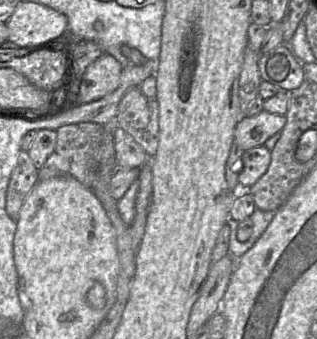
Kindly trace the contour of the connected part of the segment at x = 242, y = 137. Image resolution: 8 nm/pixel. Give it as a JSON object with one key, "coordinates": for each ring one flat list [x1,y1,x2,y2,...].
{"coordinates":[[261,111,253,117,242,117,234,131,235,143,243,150,262,146,275,133,281,132,286,116]]}

